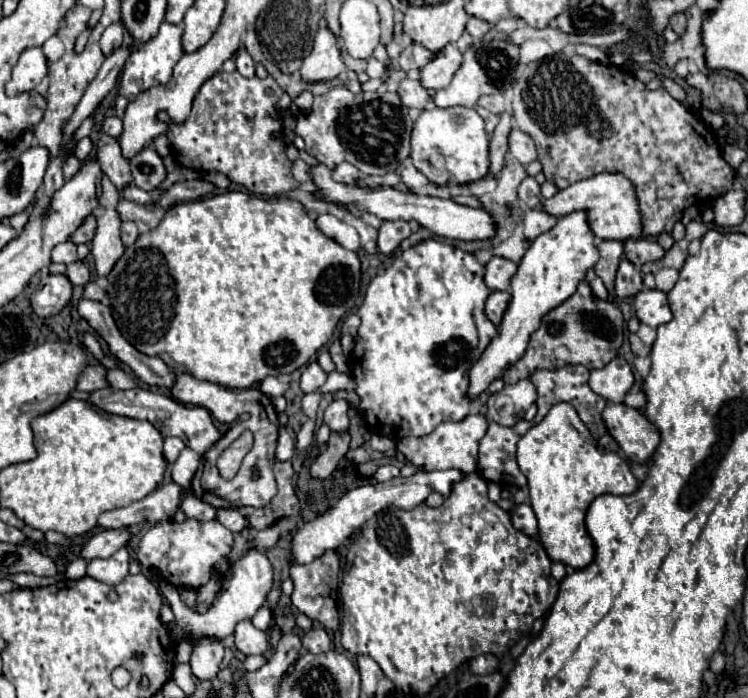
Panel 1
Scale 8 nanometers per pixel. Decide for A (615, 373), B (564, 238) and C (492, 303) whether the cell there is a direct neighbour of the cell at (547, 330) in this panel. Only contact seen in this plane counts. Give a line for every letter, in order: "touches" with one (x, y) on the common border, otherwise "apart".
A: touches (604, 365)
B: touches (539, 326)
C: apart

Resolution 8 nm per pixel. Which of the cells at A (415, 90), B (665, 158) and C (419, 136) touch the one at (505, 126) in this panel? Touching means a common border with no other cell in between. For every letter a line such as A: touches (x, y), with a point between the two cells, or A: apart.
A: apart
B: touches (512, 117)
C: touches (489, 160)

